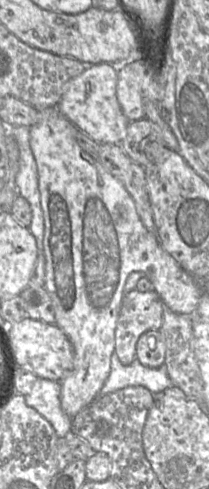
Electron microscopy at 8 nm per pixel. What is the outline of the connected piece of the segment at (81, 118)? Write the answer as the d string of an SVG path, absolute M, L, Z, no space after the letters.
M86 65L84 71L65 86L57 109L79 130L99 144L120 144L129 121L117 100L117 65Z

